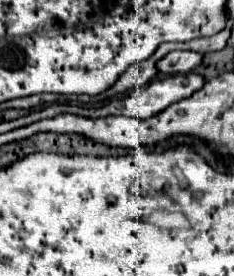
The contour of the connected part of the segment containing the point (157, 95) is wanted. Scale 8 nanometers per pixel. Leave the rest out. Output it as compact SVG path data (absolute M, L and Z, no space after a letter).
M190 73L190 75L174 75L168 79L152 81L152 115L158 115L162 109L180 101L182 97L190 97L194 91L202 89L204 77Z

